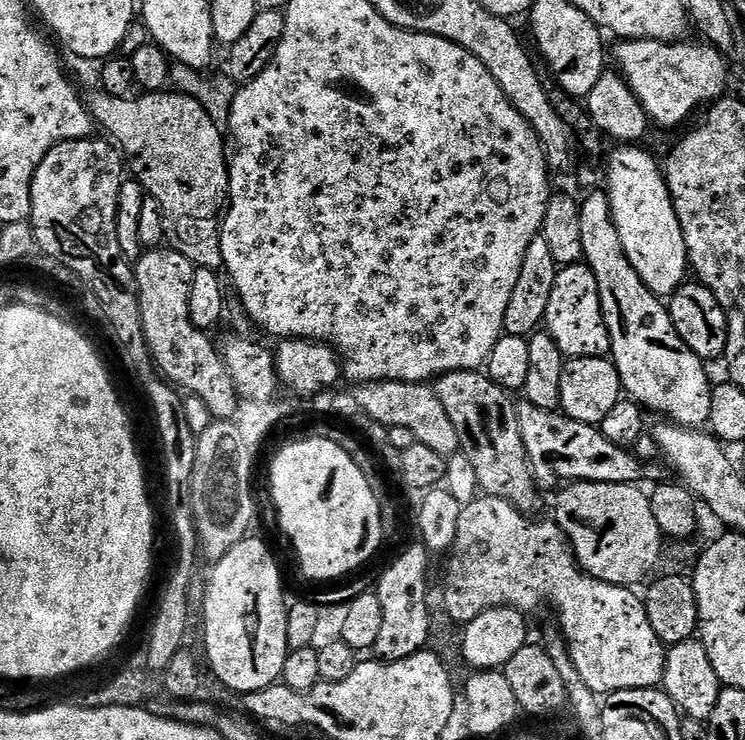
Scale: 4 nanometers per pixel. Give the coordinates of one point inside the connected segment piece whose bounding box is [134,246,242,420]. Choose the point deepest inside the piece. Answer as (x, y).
(185, 353)

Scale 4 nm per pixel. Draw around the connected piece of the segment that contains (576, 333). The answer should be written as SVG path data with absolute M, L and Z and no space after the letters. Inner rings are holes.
M587 263L563 265L557 271L550 306L546 306L544 324L548 335L554 338L558 350L568 358L607 357L612 350L610 334L602 314L598 294L598 278L594 278Z

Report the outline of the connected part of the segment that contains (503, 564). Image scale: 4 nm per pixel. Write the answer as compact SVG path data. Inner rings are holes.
M483 494L463 505L458 518L456 541L450 549L448 573L444 576L443 611L454 618L457 626L466 626L478 614L491 608L517 608L519 612L531 614L544 604L544 596L552 599L560 615L562 635L568 643L569 654L574 666L581 674L586 686L597 694L611 694L635 688L655 688L664 678L666 645L654 634L650 618L646 614L643 599L635 596L631 587L602 582L588 575L576 563L572 545L564 537L564 531L555 519L532 520L531 515L522 513L513 504L502 498Z

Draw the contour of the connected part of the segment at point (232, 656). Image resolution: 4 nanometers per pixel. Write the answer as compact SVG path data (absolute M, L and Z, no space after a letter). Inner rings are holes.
M245 538L240 540L235 546L223 556L221 560L215 561L211 565L212 573L208 576L208 585L204 588L204 652L208 655L208 664L212 667L212 672L235 694L247 694L250 692L260 692L264 688L269 688L271 684L277 683L283 677L286 658L290 651L288 639L286 638L286 618L288 617L289 601L284 600L284 580L280 577L280 568L276 565L276 556L268 549L268 544L264 540L252 540Z

